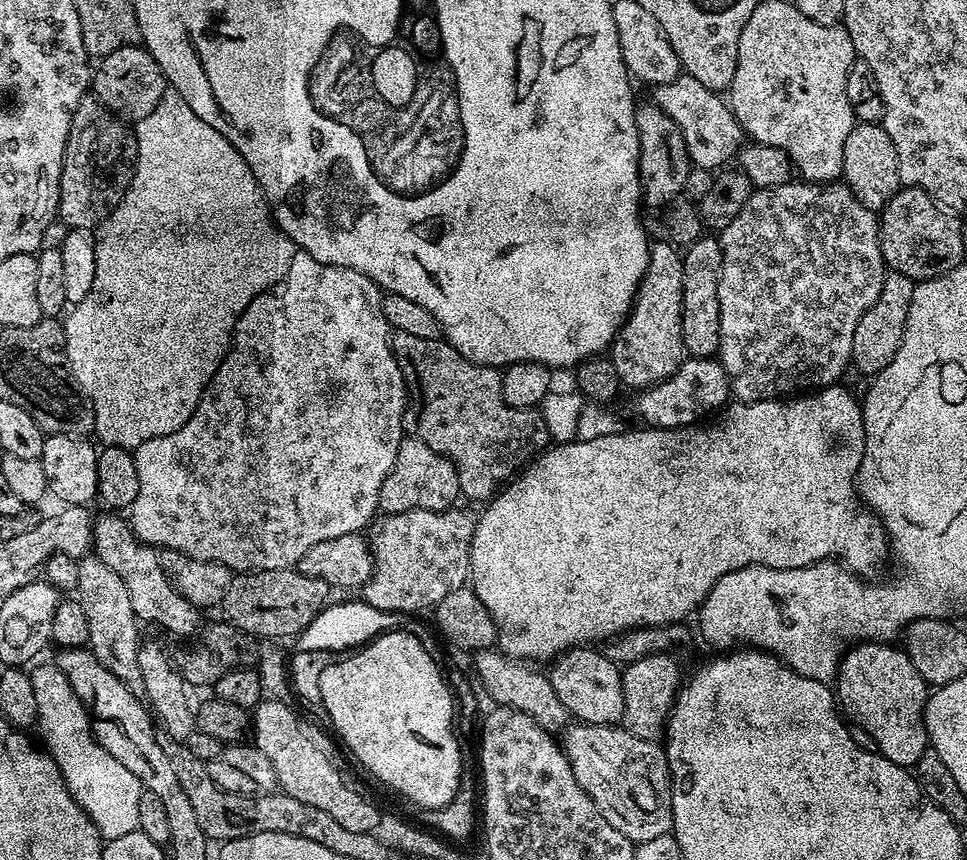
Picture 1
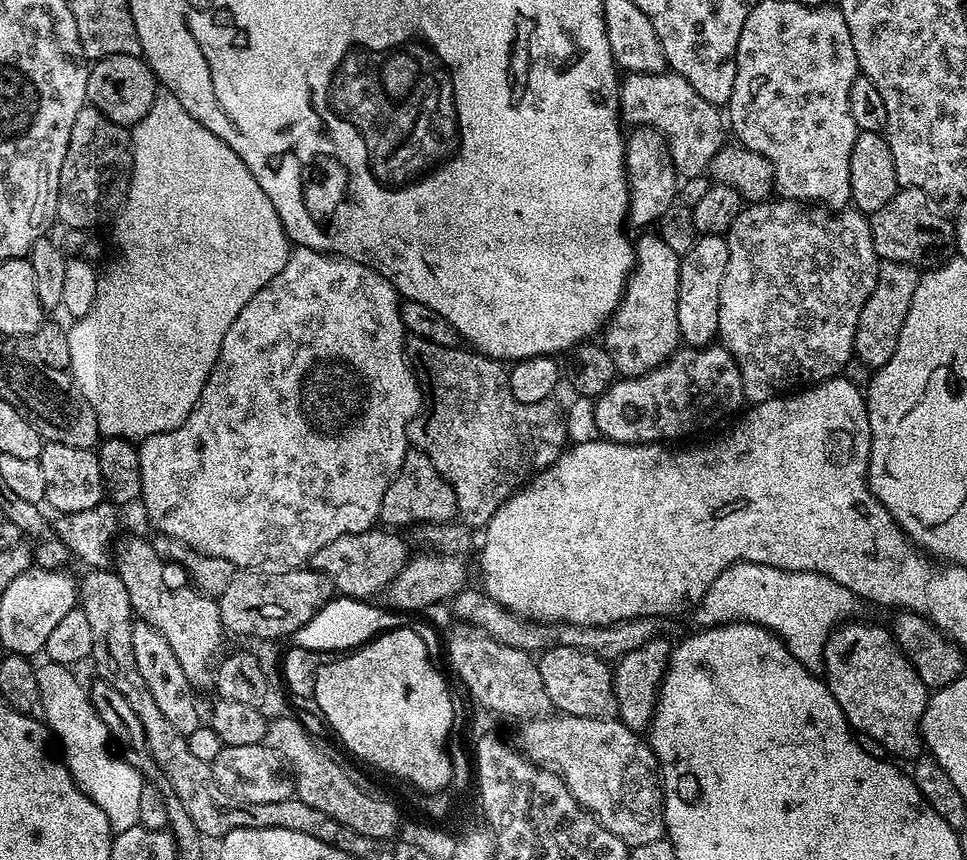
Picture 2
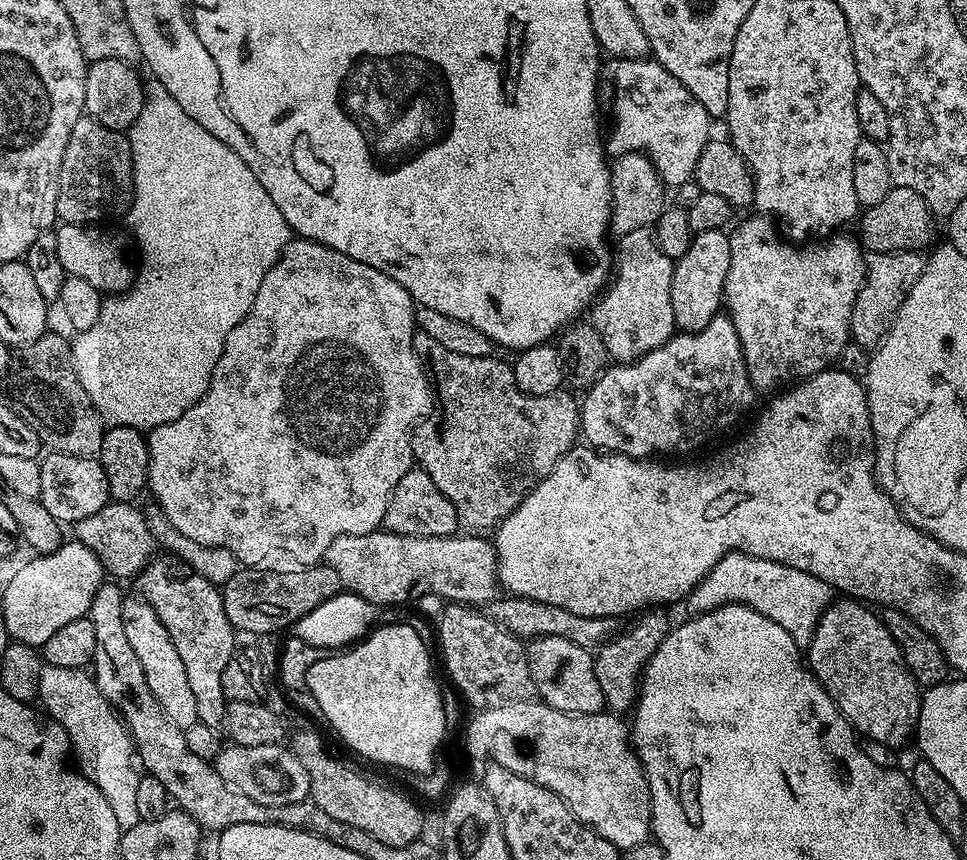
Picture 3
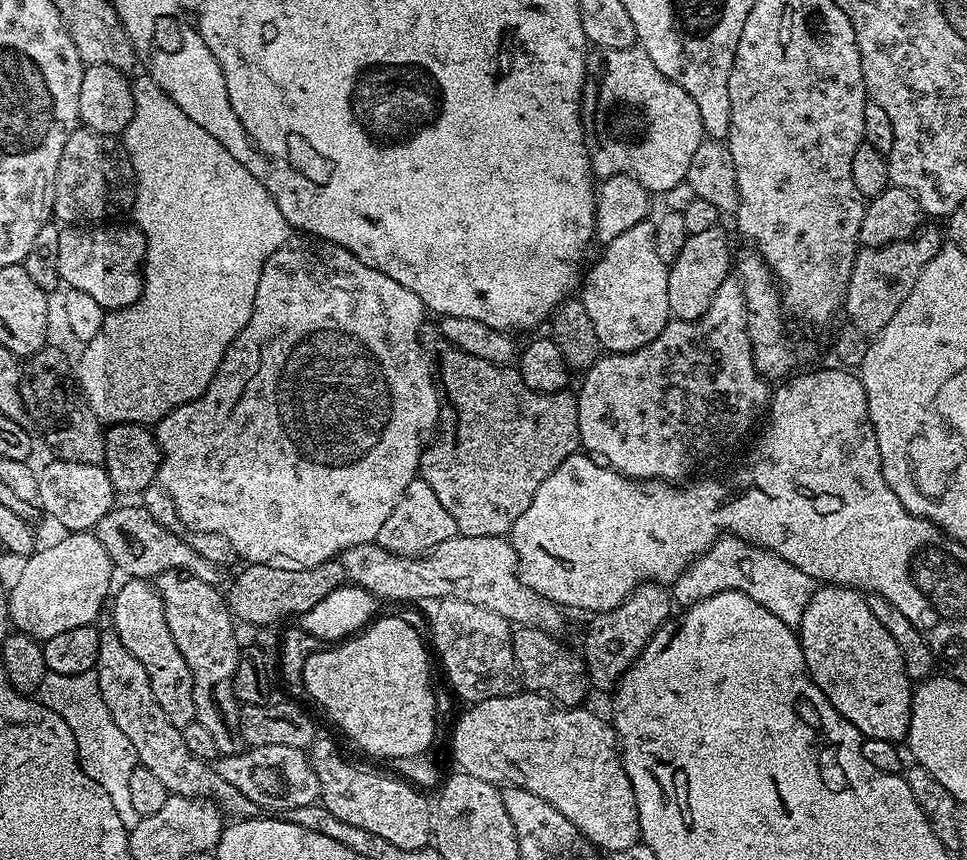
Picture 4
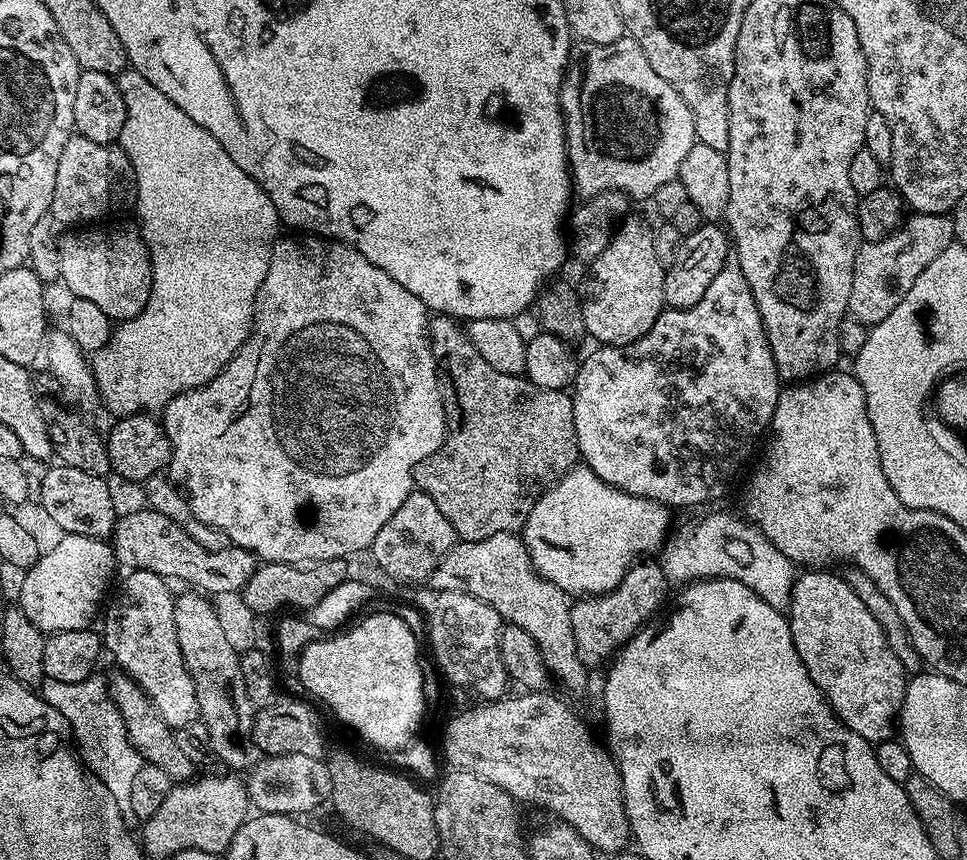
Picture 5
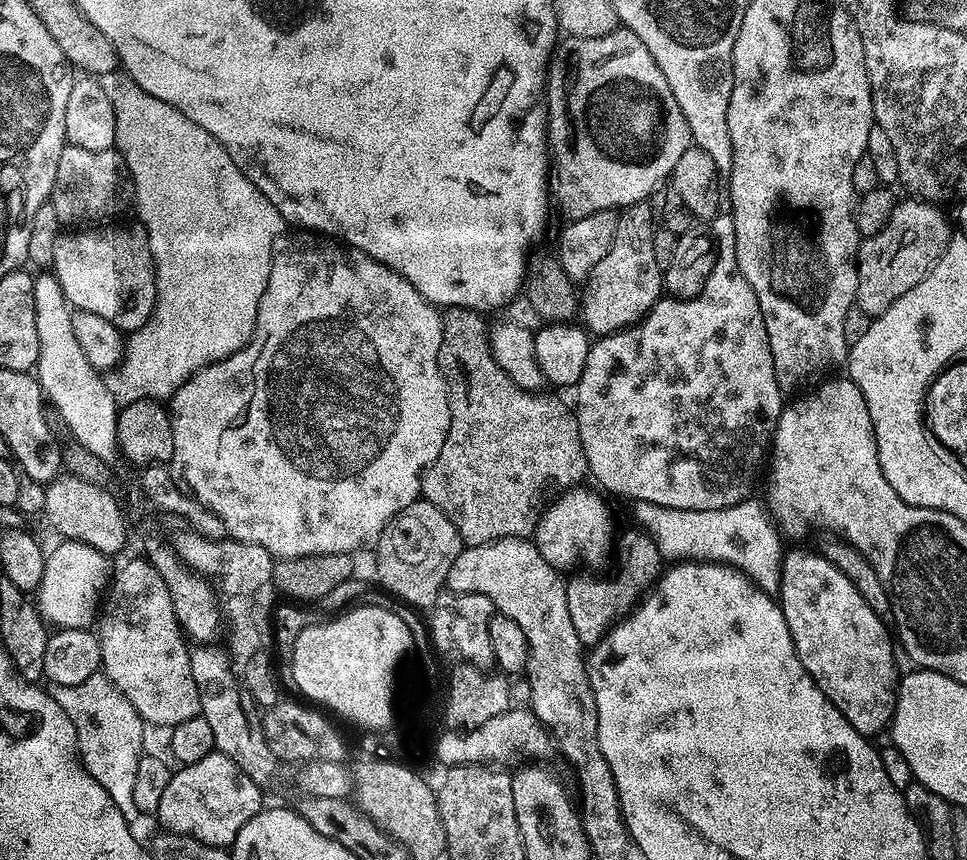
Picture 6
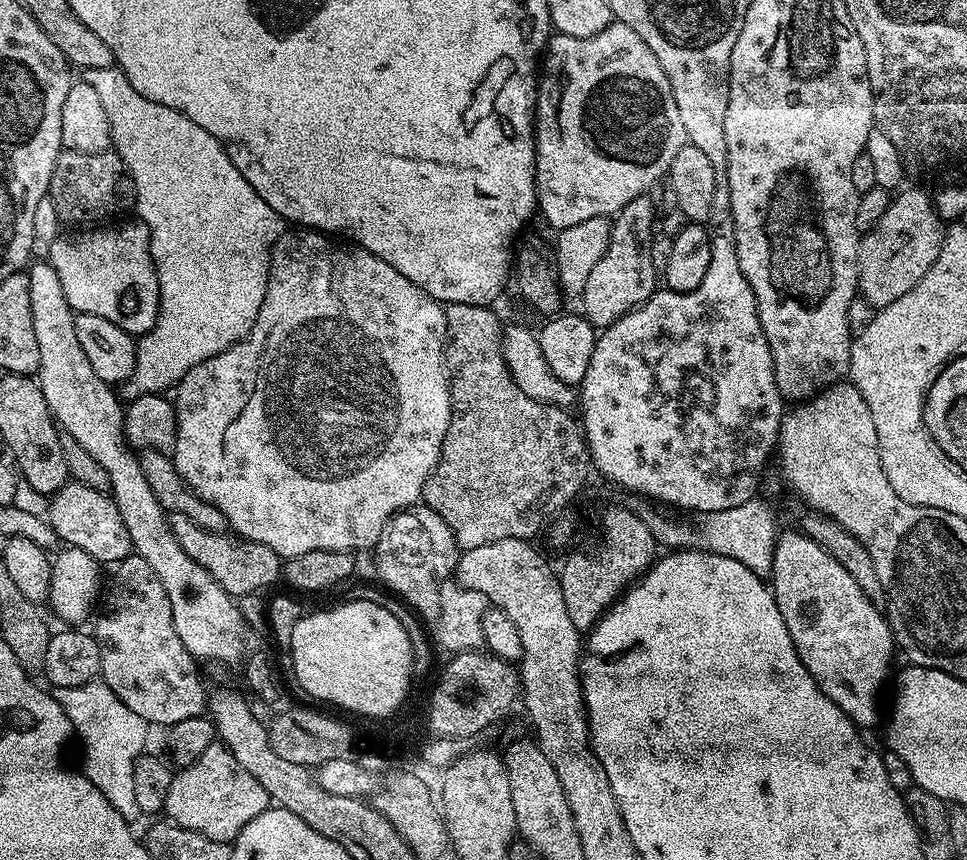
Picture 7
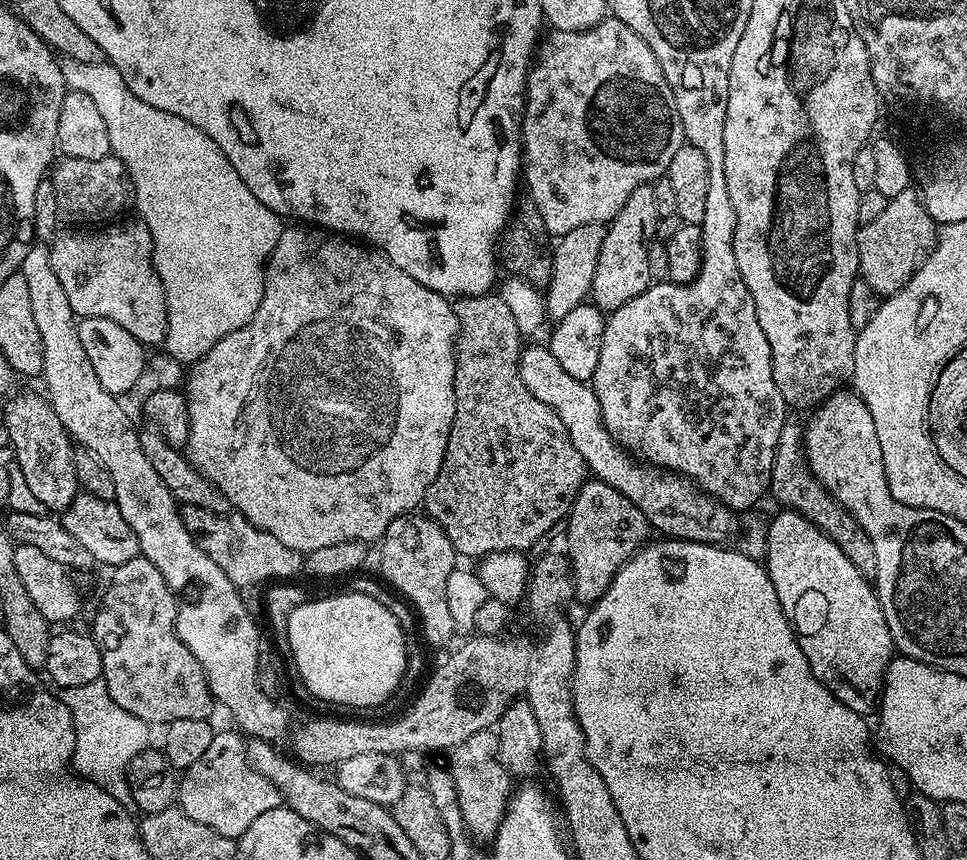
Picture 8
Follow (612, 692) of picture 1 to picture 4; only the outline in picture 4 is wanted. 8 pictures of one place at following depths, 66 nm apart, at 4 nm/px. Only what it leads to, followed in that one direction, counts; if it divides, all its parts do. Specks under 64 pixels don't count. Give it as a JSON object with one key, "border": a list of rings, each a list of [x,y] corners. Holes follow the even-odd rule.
{"border":[[[516,626],[512,629],[512,649],[516,659],[518,680],[527,691],[543,694],[555,703],[575,708],[583,705],[590,693],[590,681],[584,667],[583,659],[576,656],[564,644],[556,641],[555,635],[544,632],[540,628]]]}

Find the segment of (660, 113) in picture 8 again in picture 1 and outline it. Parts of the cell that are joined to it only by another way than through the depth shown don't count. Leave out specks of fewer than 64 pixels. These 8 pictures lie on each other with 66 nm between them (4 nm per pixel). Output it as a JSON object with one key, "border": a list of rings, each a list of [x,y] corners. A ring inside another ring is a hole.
{"border":[[[681,74],[669,84],[659,85],[655,92],[654,103],[667,116],[674,118],[678,130],[682,130],[688,157],[695,167],[720,170],[728,164],[726,162],[731,156],[733,159],[739,153],[746,140],[744,128],[734,118],[727,99],[721,93],[712,92],[706,86],[702,86],[698,78],[687,74]]]}

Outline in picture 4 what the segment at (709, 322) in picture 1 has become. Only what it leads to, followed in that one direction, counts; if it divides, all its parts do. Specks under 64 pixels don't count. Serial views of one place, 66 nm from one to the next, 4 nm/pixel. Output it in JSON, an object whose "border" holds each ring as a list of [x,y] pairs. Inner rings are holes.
{"border":[[[717,226],[705,232],[688,237],[686,246],[682,246],[678,258],[668,265],[668,281],[666,282],[666,302],[670,302],[670,313],[678,320],[697,320],[710,310],[710,302],[714,302],[714,294],[718,294],[718,286],[729,279],[734,268],[734,252],[728,245],[728,236],[723,227]]]}

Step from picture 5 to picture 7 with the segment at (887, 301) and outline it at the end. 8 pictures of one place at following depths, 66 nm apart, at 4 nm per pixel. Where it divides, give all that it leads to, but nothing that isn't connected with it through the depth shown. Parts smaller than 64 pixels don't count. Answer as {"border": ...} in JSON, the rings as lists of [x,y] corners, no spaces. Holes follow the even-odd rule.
{"border":[[[907,188],[897,191],[889,199],[886,214],[882,214],[882,218],[876,225],[870,231],[863,233],[860,238],[860,249],[856,255],[858,278],[860,279],[858,292],[862,299],[876,310],[890,306],[890,302],[898,302],[898,298],[902,298],[902,294],[914,290],[914,286],[918,286],[918,282],[922,282],[926,270],[930,270],[930,266],[934,266],[934,262],[942,250],[946,224],[936,210],[933,197],[927,196],[920,188]]]}

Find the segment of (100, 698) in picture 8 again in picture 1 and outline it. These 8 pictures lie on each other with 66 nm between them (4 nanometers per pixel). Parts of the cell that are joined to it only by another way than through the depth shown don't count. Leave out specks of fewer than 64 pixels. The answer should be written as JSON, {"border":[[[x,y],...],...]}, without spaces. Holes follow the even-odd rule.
{"border":[[[55,663],[39,664],[30,672],[34,699],[38,702],[36,724],[40,728],[41,738],[44,739],[43,747],[58,766],[74,802],[78,802],[78,806],[86,810],[105,841],[122,838],[122,834],[137,831],[140,826],[138,802],[142,791],[138,778],[134,778],[134,774],[130,774],[130,770],[126,770],[122,762],[110,758],[110,754],[102,750],[92,732],[92,720],[88,710],[78,694],[74,694],[70,682],[66,682],[66,674],[62,674],[62,670]]]}

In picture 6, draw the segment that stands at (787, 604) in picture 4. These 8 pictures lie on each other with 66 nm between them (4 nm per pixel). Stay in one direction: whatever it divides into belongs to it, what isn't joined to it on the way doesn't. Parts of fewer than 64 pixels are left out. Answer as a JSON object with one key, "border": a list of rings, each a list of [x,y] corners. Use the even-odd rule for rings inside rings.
{"border":[[[745,498],[741,504],[726,506],[722,510],[674,510],[637,500],[631,508],[640,519],[639,525],[650,533],[652,541],[658,546],[660,555],[665,561],[727,564],[729,568],[736,568],[742,575],[749,576],[763,592],[779,593],[780,571],[784,565],[786,548],[780,545],[781,533],[770,519],[763,503],[755,504],[752,498]]]}

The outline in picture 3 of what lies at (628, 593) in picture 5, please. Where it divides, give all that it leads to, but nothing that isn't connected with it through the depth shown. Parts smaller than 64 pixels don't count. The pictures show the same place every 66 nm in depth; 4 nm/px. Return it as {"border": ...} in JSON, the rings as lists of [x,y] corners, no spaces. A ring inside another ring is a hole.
{"border":[[[648,610],[632,629],[621,631],[620,635],[612,637],[606,644],[600,645],[595,653],[594,674],[598,678],[598,686],[602,686],[604,703],[613,713],[628,714],[633,711],[640,691],[640,678],[644,668],[650,662],[654,650],[662,646],[669,634],[670,623],[664,610]]]}

